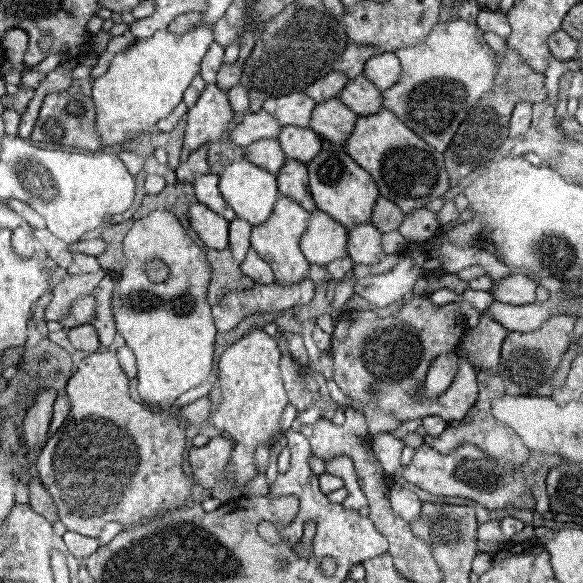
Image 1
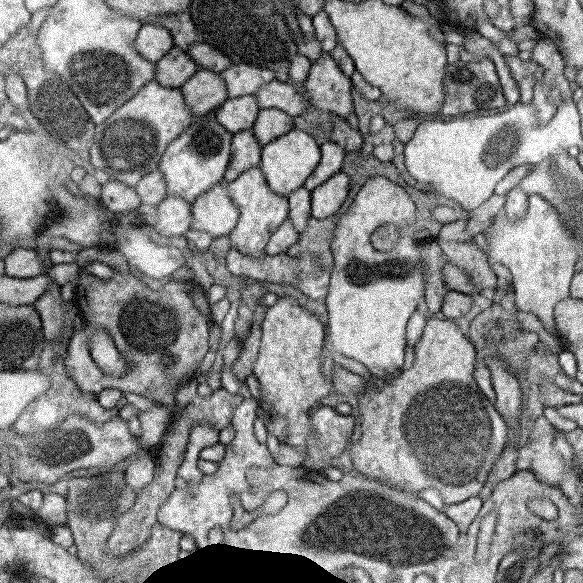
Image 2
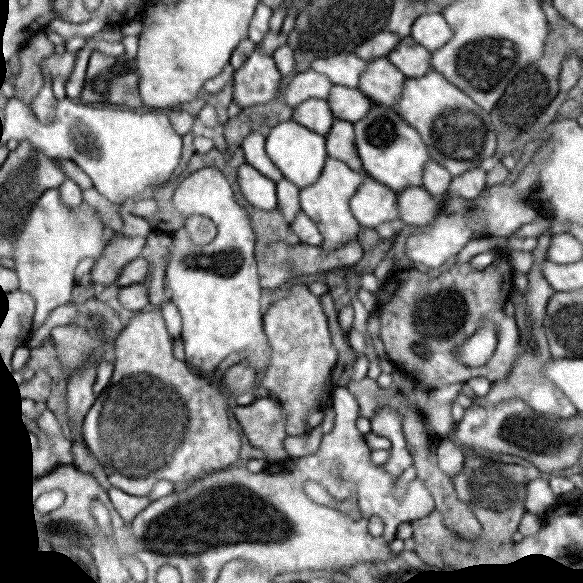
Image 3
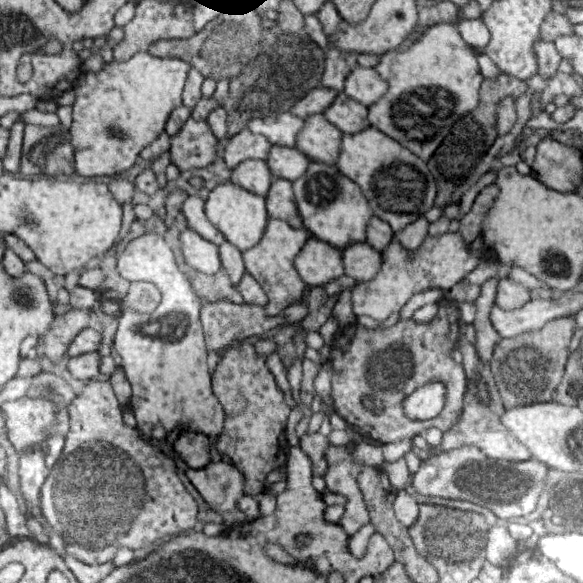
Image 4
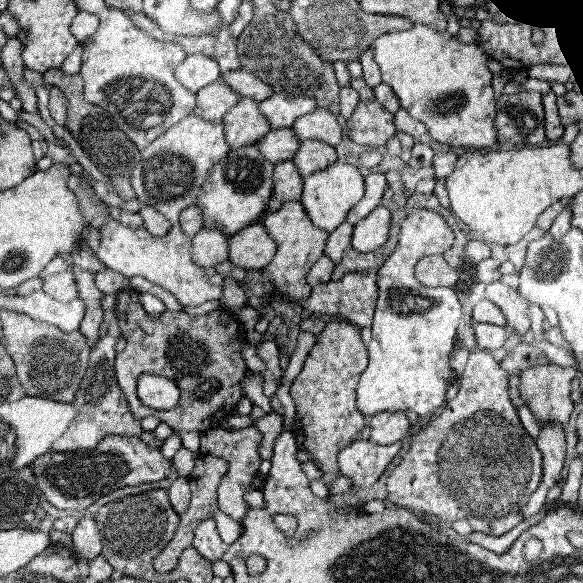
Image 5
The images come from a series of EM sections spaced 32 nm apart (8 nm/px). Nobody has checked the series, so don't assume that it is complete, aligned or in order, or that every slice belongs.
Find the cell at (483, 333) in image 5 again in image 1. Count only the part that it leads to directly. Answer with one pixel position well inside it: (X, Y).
(84, 338)

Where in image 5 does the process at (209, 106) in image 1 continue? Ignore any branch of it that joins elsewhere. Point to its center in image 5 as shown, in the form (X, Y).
(370, 125)

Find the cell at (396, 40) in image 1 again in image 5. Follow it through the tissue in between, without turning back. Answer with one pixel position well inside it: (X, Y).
(164, 0)

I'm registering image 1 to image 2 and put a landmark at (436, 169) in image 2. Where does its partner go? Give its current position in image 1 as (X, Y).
(103, 202)

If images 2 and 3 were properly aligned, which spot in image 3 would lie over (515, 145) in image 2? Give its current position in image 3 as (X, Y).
(70, 138)

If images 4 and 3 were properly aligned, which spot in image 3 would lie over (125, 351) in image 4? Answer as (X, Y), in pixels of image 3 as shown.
(178, 284)

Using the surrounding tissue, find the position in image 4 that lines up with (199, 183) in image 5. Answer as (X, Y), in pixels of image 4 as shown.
(369, 197)

